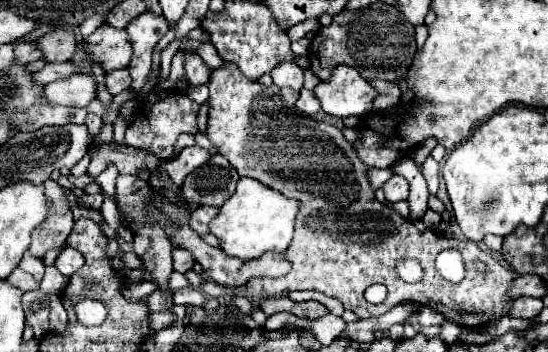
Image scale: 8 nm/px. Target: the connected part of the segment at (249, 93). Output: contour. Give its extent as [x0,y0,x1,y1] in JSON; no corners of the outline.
[202,62,516,328]

